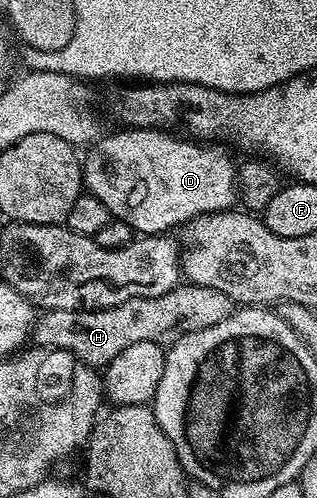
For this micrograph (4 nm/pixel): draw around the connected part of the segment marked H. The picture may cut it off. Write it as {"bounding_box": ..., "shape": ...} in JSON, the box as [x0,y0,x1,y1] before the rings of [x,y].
{"bounding_box":[33,282,232,369],"shape":[[[184,282],[169,293],[161,293],[161,297],[133,297],[100,311],[44,310],[33,328],[33,339],[38,346],[65,349],[88,367],[103,369],[117,353],[129,349],[129,345],[137,345],[137,341],[170,345],[189,333],[225,321],[232,310],[232,301],[225,293]]]}

